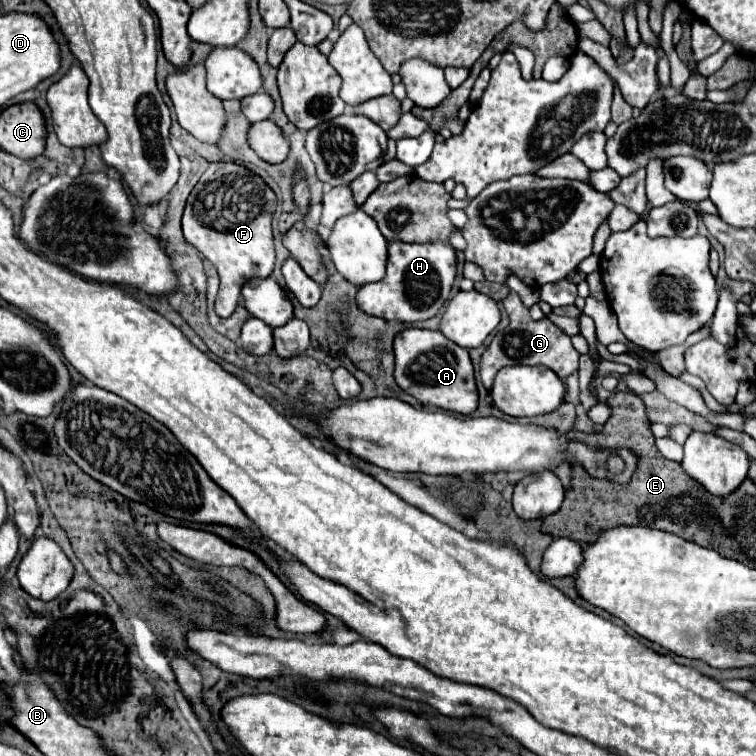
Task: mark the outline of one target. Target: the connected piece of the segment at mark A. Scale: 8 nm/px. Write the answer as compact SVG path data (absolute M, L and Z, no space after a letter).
M405 329L395 337L395 379L403 391L421 403L469 415L477 409L477 385L467 349L441 335L441 331Z

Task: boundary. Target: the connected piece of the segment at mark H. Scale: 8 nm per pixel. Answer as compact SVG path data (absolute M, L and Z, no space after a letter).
M389 243L387 273L381 281L363 285L357 291L357 305L361 311L385 321L417 323L437 315L449 297L457 273L455 249L449 243Z

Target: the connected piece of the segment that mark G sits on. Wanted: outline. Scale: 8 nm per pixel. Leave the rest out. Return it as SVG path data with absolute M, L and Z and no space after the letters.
M511 291L503 303L505 303L505 311L509 313L515 329L513 329L513 325L509 325L503 333L497 333L493 337L491 345L485 349L483 359L481 359L481 381L483 381L485 389L491 389L497 371L507 365L545 365L545 367L553 369L561 379L569 377L571 373L575 373L579 369L579 353L571 345L571 337L567 333L563 333L559 327L555 327L547 317L533 321L529 315L529 309L521 303L521 299L515 291Z

